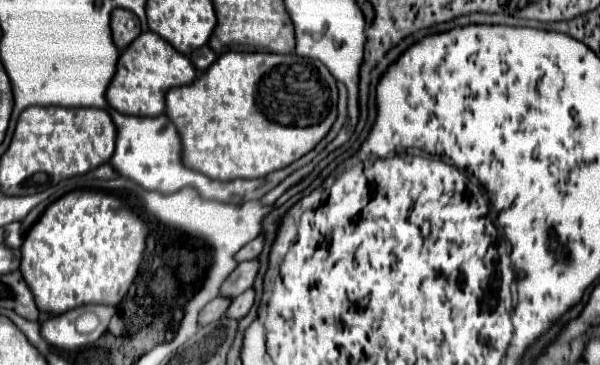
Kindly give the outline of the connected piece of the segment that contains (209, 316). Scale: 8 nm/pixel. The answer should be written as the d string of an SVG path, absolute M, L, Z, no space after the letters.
M219 295L211 303L207 303L207 307L201 311L201 325L209 325L209 323L221 319L225 315L227 307L231 305L231 301L233 301L233 297L221 297Z

